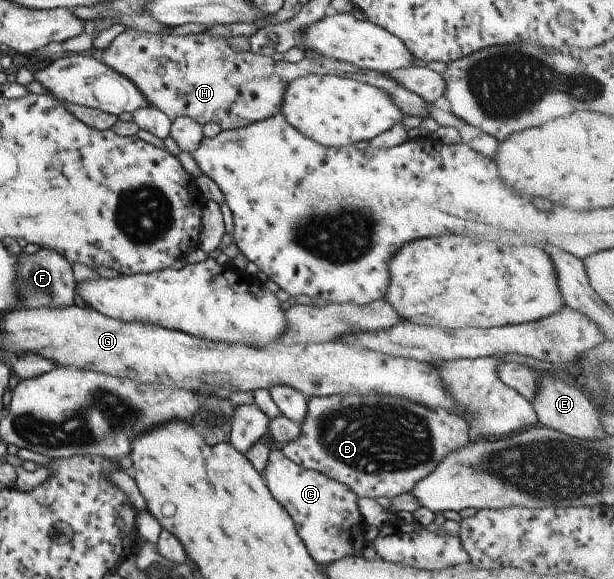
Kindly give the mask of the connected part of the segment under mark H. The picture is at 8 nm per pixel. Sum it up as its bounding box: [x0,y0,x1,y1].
[101,27,428,130]

